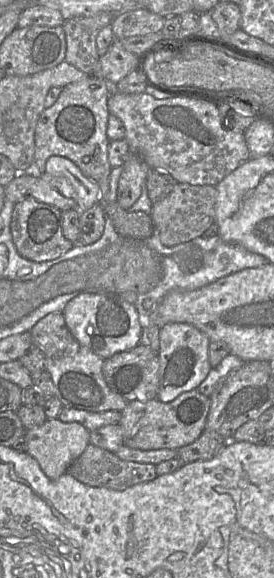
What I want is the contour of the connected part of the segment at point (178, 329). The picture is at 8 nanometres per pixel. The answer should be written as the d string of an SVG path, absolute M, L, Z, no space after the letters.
M169 323L160 327L159 390L157 399L168 403L183 392L197 389L212 369L209 362L209 338L187 323Z

